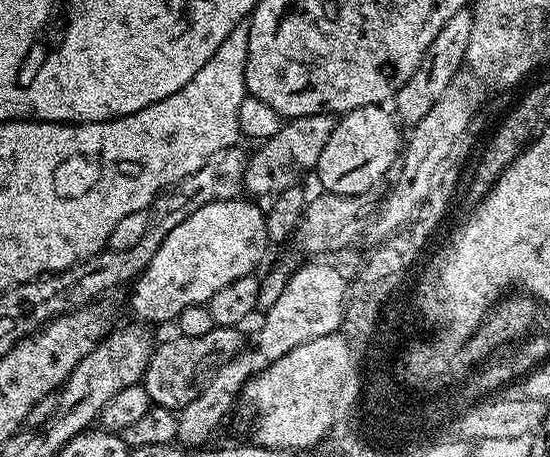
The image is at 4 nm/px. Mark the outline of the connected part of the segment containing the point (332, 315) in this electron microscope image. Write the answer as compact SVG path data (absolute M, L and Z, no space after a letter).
M309 260L307 264L302 263L294 270L287 284L284 285L283 292L279 294L279 299L265 312L265 323L262 324L257 340L260 354L264 361L270 362L285 356L292 348L299 344L305 344L308 340L315 340L321 336L336 333L344 323L345 301L348 298L348 279L331 264L325 260Z

